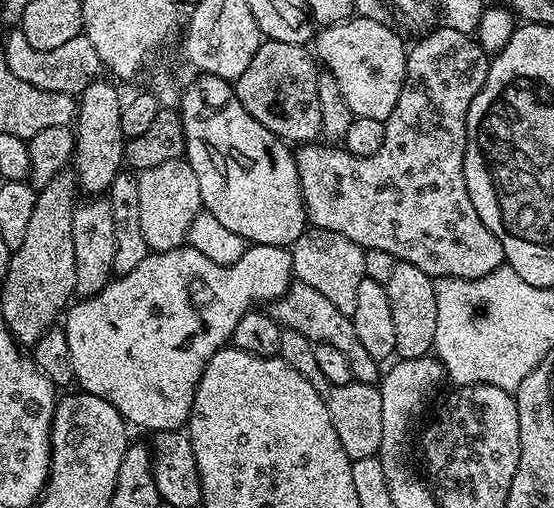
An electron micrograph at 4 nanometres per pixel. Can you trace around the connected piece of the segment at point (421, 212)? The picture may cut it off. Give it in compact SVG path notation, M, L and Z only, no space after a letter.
M446 25L437 26L417 39L420 40L413 47L411 44L408 51L406 77L402 85L402 93L398 97L398 105L394 105L394 113L390 113L390 117L384 120L384 144L382 149L378 149L378 153L374 153L370 157L358 157L351 155L348 150L341 149L339 146L325 145L320 141L309 141L295 148L294 154L302 197L304 198L304 211L308 214L308 223L311 226L334 229L334 233L342 233L342 237L350 237L350 241L354 241L365 249L383 249L385 253L390 253L399 262L418 265L418 269L422 269L422 273L436 279L486 277L486 273L505 266L504 250L498 237L494 237L494 233L490 233L490 229L486 229L486 225L482 225L482 217L478 217L478 209L474 209L474 201L470 201L470 193L466 189L466 177L464 176L464 154L468 144L468 110L474 97L478 97L478 93L486 85L490 55L489 52L480 48L479 43L471 34L458 32L457 29L450 29Z

